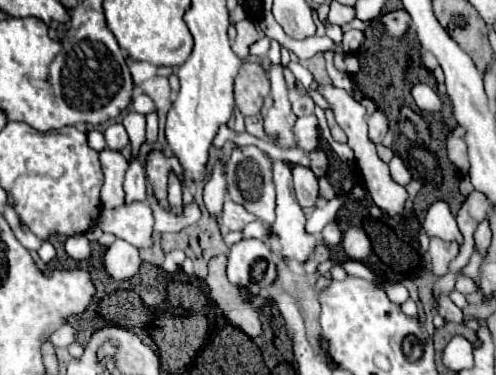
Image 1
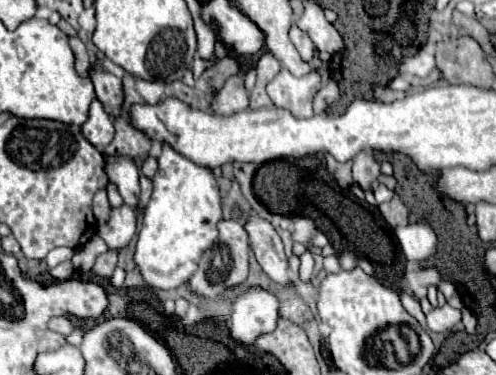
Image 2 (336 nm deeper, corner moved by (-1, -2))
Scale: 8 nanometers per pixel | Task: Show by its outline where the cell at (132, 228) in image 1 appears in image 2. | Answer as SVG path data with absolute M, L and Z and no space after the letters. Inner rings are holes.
M105 155L105 173L111 183L117 185L123 201L135 207L139 201L139 167L131 157Z

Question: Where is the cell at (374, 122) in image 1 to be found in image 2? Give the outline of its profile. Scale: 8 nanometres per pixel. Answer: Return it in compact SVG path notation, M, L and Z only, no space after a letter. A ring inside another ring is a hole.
M359 153L353 159L353 181L361 187L361 189L371 189L375 179L379 177L379 163L369 157L369 153Z

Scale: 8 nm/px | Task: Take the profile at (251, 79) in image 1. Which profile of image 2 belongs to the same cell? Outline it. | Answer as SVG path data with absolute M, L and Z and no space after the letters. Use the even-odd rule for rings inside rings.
M233 75L225 81L225 85L213 95L211 101L211 109L217 115L229 115L229 113L237 113L241 109L249 107L249 95L243 87L243 77L241 75Z

